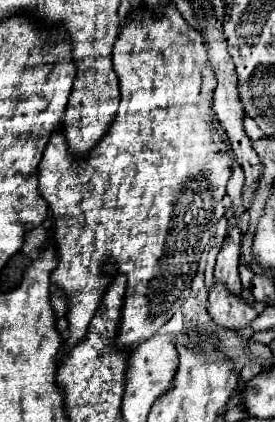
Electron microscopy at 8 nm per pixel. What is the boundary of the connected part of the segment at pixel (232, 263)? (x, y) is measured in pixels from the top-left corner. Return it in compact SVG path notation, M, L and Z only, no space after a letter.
M231 227L229 239L219 251L217 265L215 265L215 281L223 283L227 291L231 291L235 297L241 297L241 291L243 291L241 279L239 279L239 239L241 239L241 229Z

